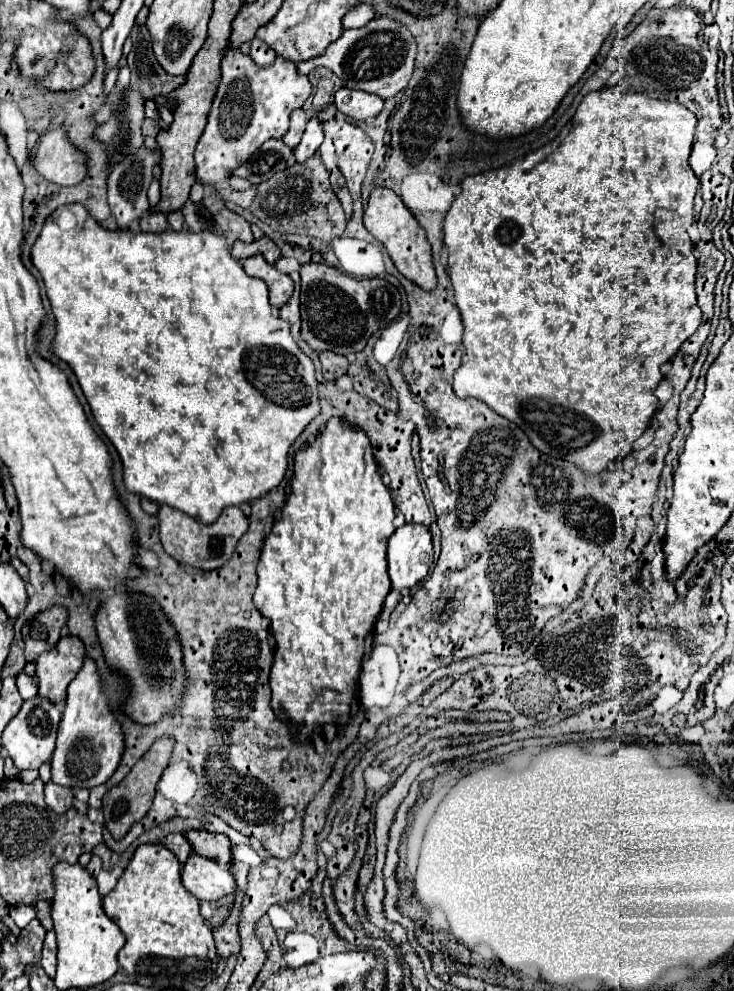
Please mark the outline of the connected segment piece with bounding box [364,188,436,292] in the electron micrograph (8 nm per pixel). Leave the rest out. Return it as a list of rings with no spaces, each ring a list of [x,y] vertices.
[[[376,188],[370,194],[368,208],[364,212],[364,226],[378,242],[382,242],[382,246],[390,254],[396,270],[402,276],[406,276],[410,282],[414,282],[418,288],[422,288],[426,292],[432,292],[436,288],[436,272],[434,272],[434,266],[432,266],[430,244],[426,240],[424,230],[416,222],[416,218],[402,204],[400,196],[396,196],[388,188]]]

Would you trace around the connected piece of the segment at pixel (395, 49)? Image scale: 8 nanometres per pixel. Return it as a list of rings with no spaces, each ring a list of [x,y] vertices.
[[[374,18],[358,30],[344,30],[344,34],[338,38],[338,42],[334,42],[334,46],[328,46],[326,52],[318,58],[296,64],[296,70],[298,74],[308,76],[316,66],[326,66],[340,80],[344,80],[348,88],[370,92],[388,100],[408,86],[414,68],[414,58],[416,42],[410,32],[390,18]]]

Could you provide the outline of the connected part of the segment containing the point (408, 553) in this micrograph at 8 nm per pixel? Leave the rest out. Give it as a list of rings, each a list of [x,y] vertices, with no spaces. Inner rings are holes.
[[[404,524],[388,538],[388,574],[394,590],[416,586],[432,560],[432,534],[426,526]]]

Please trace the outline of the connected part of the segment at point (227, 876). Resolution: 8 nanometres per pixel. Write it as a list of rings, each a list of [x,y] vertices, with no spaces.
[[[194,854],[184,866],[182,866],[182,882],[184,888],[194,894],[198,900],[204,902],[218,902],[224,896],[234,896],[236,894],[236,880],[232,876],[232,872],[228,870],[228,866],[220,866],[208,858],[202,858],[198,854]]]

